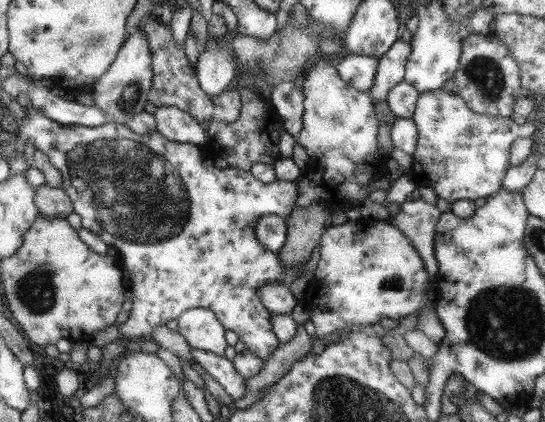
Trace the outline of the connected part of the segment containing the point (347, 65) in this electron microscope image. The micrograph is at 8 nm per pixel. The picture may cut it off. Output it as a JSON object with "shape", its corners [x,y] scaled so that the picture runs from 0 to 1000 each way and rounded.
{"shape":[[[637,130],[618,156],[622,178],[653,211],[673,218],[686,201],[695,140],[684,133]]]}

